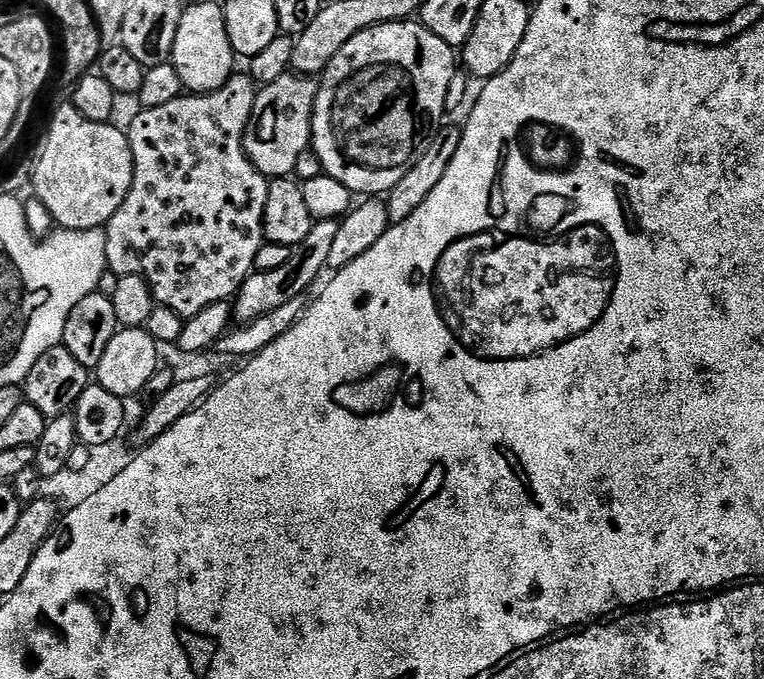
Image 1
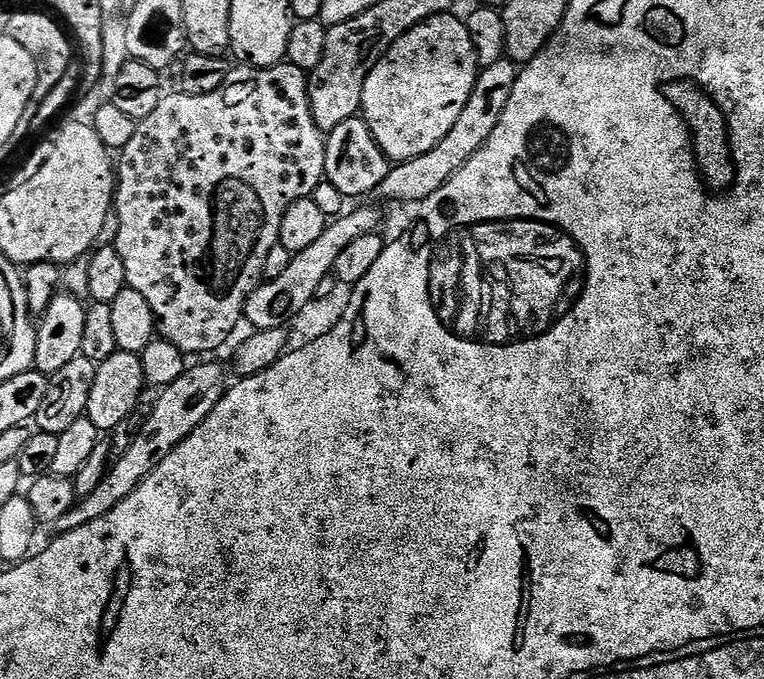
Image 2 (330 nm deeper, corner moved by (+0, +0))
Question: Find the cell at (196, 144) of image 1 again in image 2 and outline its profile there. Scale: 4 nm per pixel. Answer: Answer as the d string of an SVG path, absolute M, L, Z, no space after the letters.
M287 62L275 64L273 68L233 67L226 82L210 94L195 96L183 90L175 91L165 94L162 102L158 102L158 107L151 114L146 114L146 118L138 121L134 138L130 138L130 142L126 142L126 146L119 149L114 197L119 231L114 247L118 254L122 254L122 262L126 265L128 287L138 290L138 294L142 294L146 302L150 302L159 335L186 354L204 354L222 347L231 338L232 331L242 324L244 304L248 296L262 283L266 254L270 254L272 247L279 241L282 214L286 214L286 210L294 202L309 199L312 191L325 179L326 136L314 122L308 97L308 76L298 70L298 66Z

